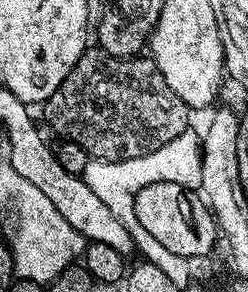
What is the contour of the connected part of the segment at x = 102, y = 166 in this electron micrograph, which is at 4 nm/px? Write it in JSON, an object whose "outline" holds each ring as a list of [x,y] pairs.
{"outline":[[[187,130],[179,138],[167,142],[167,146],[134,160],[106,162],[90,159],[89,165],[85,167],[83,179],[89,186],[89,190],[101,199],[119,222],[123,223],[125,229],[132,236],[134,245],[141,248],[141,245],[146,244],[147,240],[143,226],[140,225],[139,218],[135,216],[134,212],[136,194],[139,190],[143,190],[143,186],[153,185],[160,180],[173,180],[180,177],[177,175],[184,170],[185,164],[200,165],[201,145],[202,141],[199,139],[198,133],[196,136],[193,130]]]}

